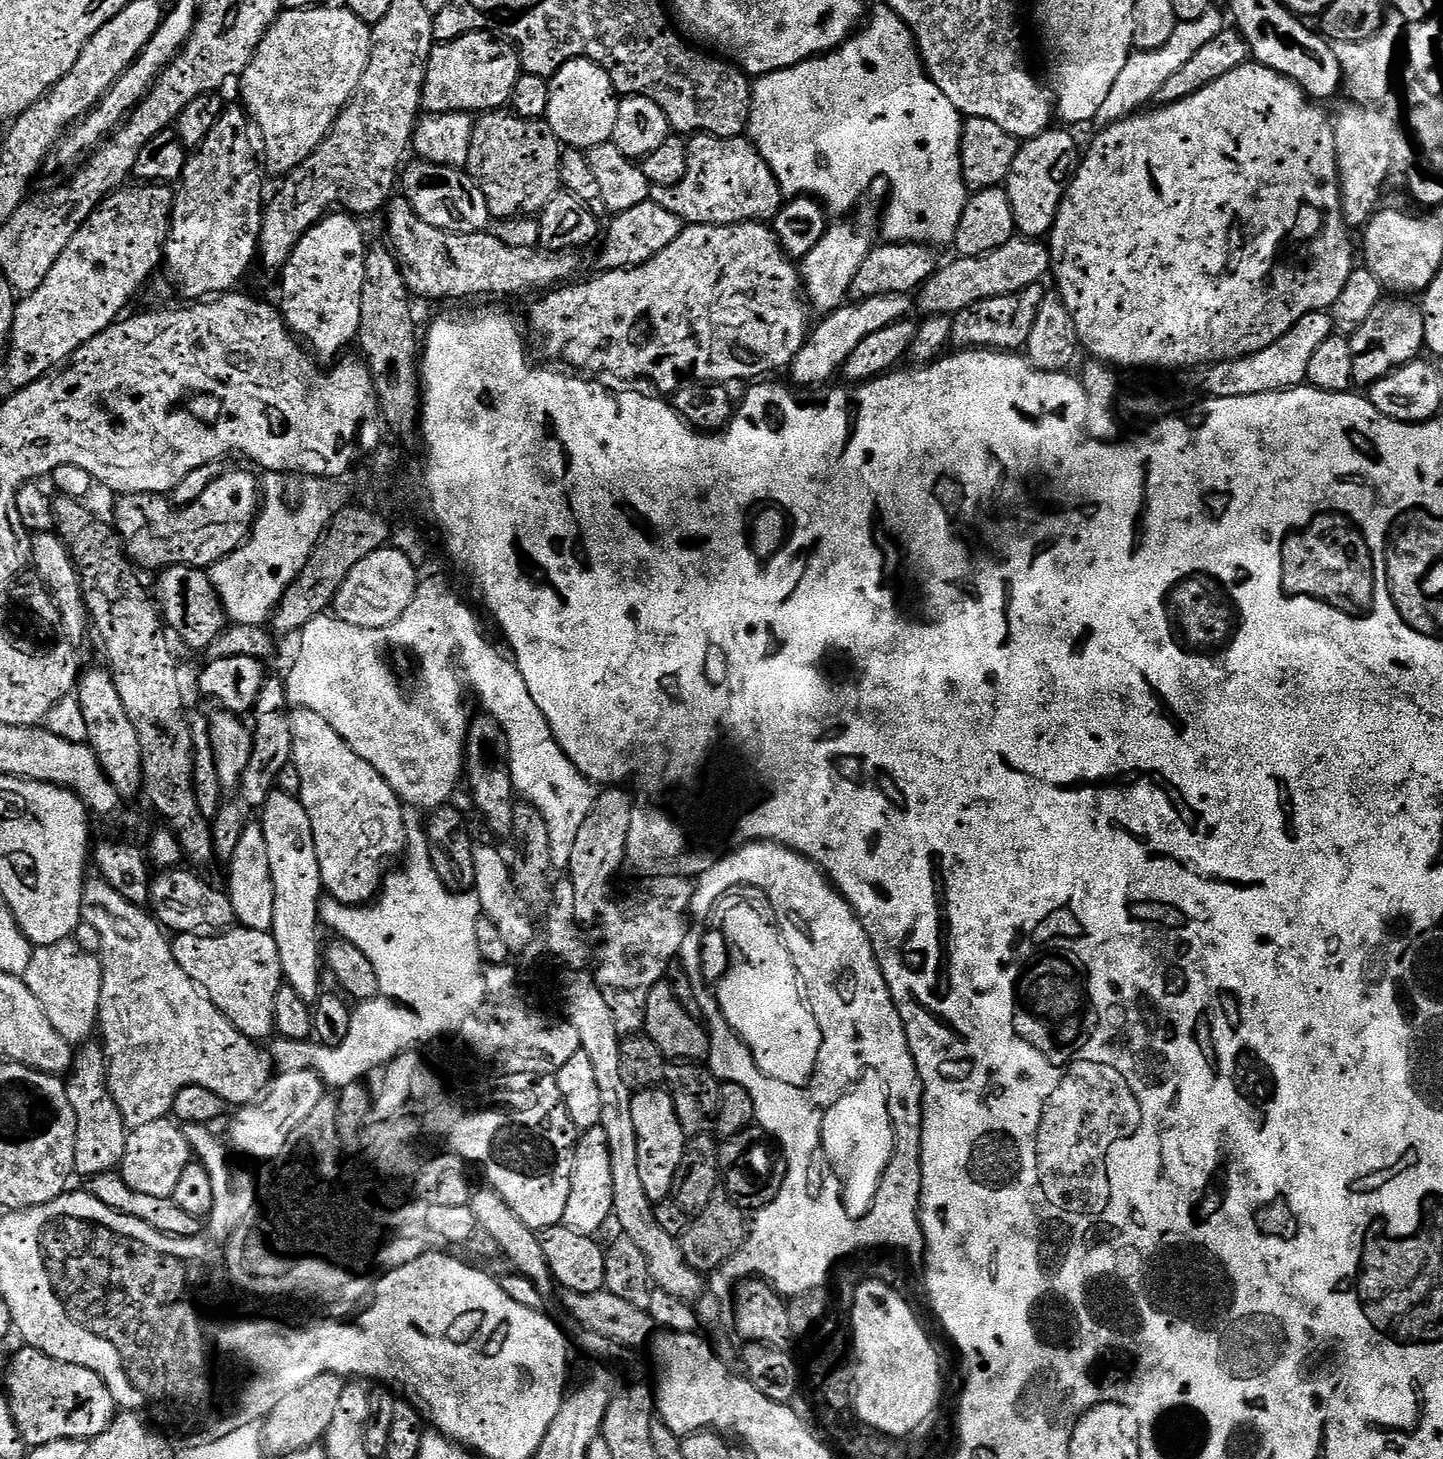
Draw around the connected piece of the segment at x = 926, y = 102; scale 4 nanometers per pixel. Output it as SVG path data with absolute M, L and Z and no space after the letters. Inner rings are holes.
M880 2L876 9L871 9L866 23L855 34L848 37L839 48L826 52L822 56L814 56L811 60L804 60L798 66L771 72L759 77L752 86L752 113L748 116L746 129L747 139L762 154L762 158L770 166L774 178L780 184L780 190L785 197L811 196L820 201L833 217L844 218L848 211L867 197L871 190L871 183L879 176L887 178L891 184L884 208L884 236L885 241L893 244L927 244L929 246L951 245L956 239L958 222L962 222L962 210L966 210L970 189L962 174L962 158L960 157L960 143L965 117L946 98L940 87L928 75L923 60L920 59L920 49L912 36L912 30L906 22L888 7L887 3Z

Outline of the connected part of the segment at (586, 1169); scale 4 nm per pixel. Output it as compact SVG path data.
M603 1126L587 1129L577 1139L574 1174L570 1182L570 1198L566 1202L566 1214L562 1223L583 1236L595 1237L596 1231L607 1220L613 1219L614 1174L611 1170L611 1158L612 1151Z

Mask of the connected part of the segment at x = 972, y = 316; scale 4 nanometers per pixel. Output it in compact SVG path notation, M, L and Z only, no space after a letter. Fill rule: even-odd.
M1043 283L1026 286L1026 290L1014 294L1002 294L1002 298L986 298L966 306L966 310L952 317L951 343L960 350L995 350L1015 353L1027 345L1030 330L1034 330L1034 318L1038 318L1038 306L1046 295Z

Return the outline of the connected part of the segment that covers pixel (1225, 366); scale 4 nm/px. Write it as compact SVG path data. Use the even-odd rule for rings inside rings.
M1325 310L1311 312L1302 318L1282 338L1270 342L1264 348L1257 348L1231 358L1220 358L1206 372L1206 382L1213 396L1249 396L1250 394L1270 394L1285 392L1288 388L1301 387L1308 379L1310 361L1318 351L1318 346L1334 334L1332 313Z

